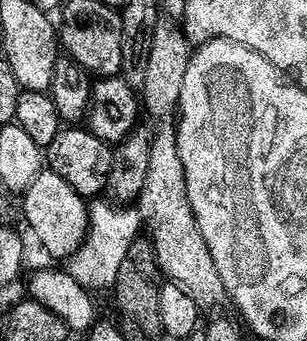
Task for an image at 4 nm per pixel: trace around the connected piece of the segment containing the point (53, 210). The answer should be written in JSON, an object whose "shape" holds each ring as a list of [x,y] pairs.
{"shape":[[[41,172],[27,193],[23,194],[24,217],[32,228],[34,236],[40,240],[40,245],[52,257],[71,259],[84,248],[88,240],[89,202],[66,183],[57,173]]]}

